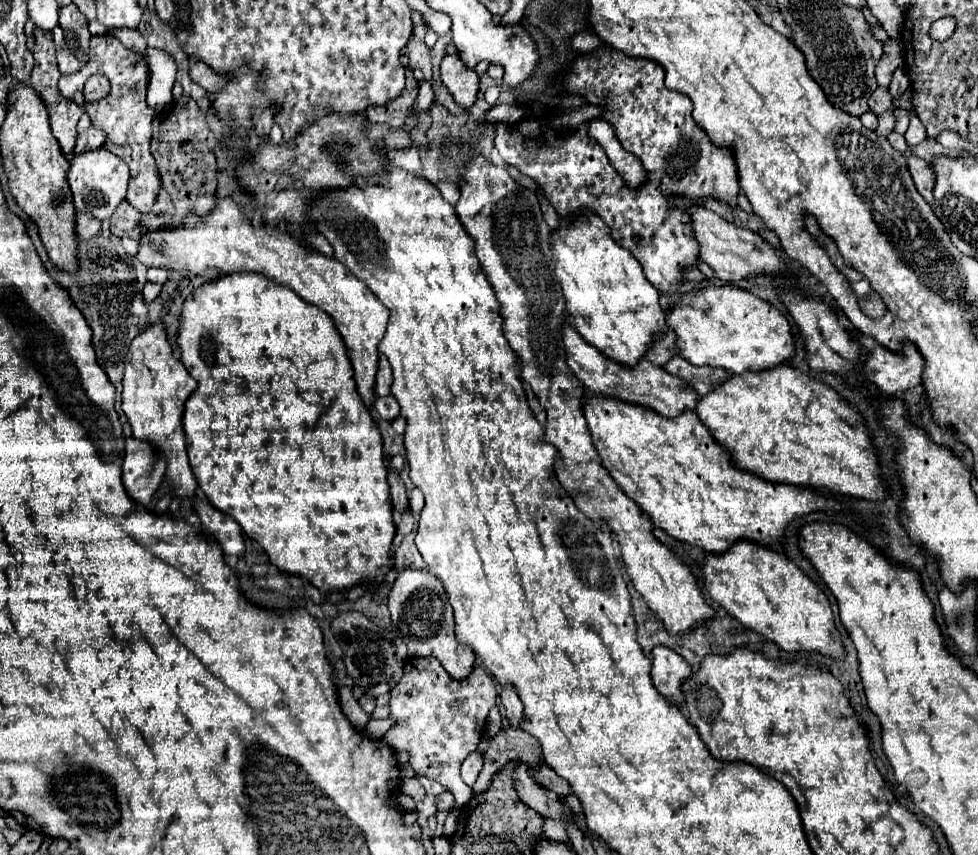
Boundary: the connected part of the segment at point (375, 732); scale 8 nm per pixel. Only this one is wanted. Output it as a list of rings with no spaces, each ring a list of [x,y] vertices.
[[[370,720],[364,727],[362,732],[370,736],[370,738],[382,738],[386,734],[386,730],[390,730],[392,720]]]

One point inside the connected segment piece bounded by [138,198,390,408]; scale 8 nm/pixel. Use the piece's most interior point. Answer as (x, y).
(226, 239)

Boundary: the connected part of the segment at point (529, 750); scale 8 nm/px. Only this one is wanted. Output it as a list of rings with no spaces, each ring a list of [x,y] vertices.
[[[502,728],[484,752],[484,768],[480,770],[472,794],[480,794],[488,788],[490,780],[512,760],[524,760],[534,766],[540,760],[540,744],[524,730]]]

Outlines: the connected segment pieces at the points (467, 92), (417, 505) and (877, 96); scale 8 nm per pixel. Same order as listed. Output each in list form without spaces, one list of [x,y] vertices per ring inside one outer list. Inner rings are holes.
[[[456,54],[444,56],[440,64],[440,78],[442,84],[450,90],[454,100],[468,108],[476,102],[476,92],[478,92],[478,76],[474,70],[468,70]]]
[[[413,488],[408,494],[409,498],[409,509],[414,515],[416,521],[419,520],[420,512],[424,507],[425,500],[422,492],[418,488]]]
[[[878,86],[878,88],[874,90],[874,94],[870,96],[870,100],[868,100],[868,106],[870,106],[870,110],[872,110],[876,116],[880,116],[880,114],[892,110],[892,108],[894,108],[894,102],[892,102],[892,96],[888,94],[888,90]]]

